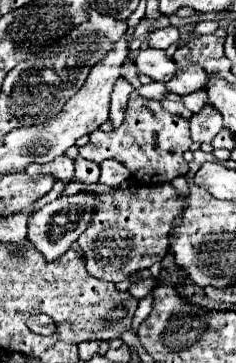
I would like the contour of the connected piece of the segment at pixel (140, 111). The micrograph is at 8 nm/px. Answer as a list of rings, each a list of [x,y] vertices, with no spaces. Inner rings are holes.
[[[133,90],[123,124],[113,132],[95,130],[91,134],[89,144],[79,148],[79,154],[95,164],[101,164],[107,158],[121,162],[129,168],[131,178],[137,184],[161,184],[171,182],[173,178],[185,176],[189,172],[189,164],[185,162],[183,152],[189,150],[191,144],[193,140],[189,134],[189,122],[183,116],[163,110],[159,100],[143,98]]]

